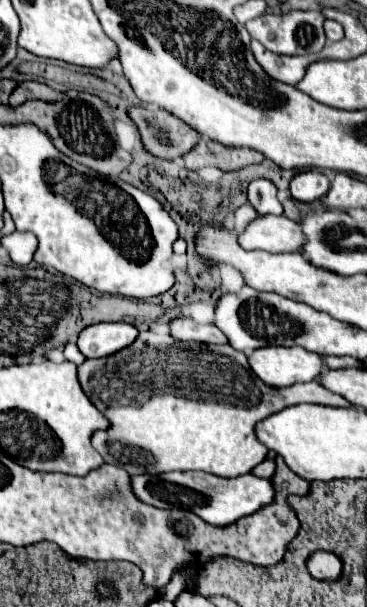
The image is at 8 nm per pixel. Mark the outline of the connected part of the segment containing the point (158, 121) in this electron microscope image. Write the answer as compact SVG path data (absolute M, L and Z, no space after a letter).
M130 107L128 113L140 129L144 147L156 157L182 157L196 145L200 137L184 121L158 107Z

